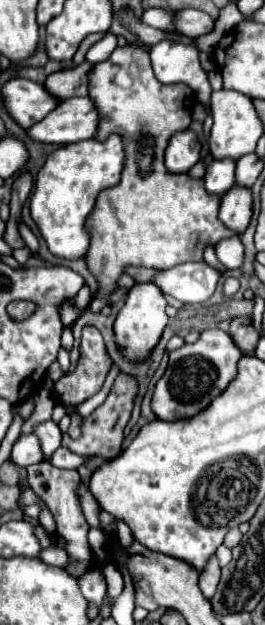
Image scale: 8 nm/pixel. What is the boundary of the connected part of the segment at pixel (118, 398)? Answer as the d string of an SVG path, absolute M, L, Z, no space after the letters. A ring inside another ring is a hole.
M119 373L119 377L115 379L105 403L99 405L91 415L83 417L81 437L79 439L63 439L63 447L71 449L77 455L97 455L97 457L103 457L103 459L117 457L119 449L121 449L121 443L123 443L123 429L125 429L125 425L131 417L137 391L139 391L137 379L133 375Z

